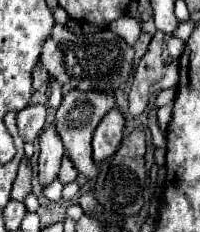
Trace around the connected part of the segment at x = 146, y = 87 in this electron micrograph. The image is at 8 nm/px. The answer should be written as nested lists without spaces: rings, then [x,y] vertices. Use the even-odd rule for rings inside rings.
[[[155,33],[145,57],[139,61],[135,69],[135,79],[131,85],[129,93],[129,113],[131,115],[141,115],[147,109],[149,99],[163,91],[163,89],[173,89],[177,83],[177,77],[169,73],[169,69],[163,65],[161,53],[163,53],[163,33]]]

